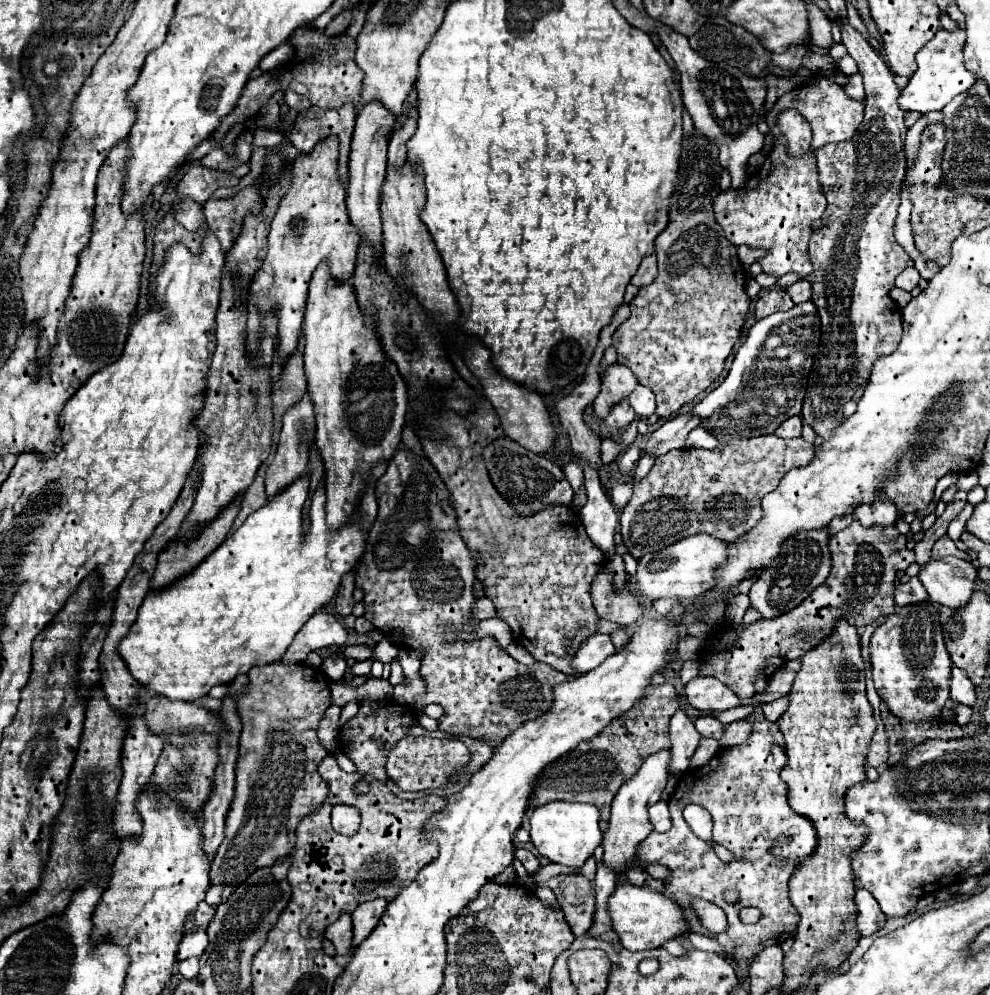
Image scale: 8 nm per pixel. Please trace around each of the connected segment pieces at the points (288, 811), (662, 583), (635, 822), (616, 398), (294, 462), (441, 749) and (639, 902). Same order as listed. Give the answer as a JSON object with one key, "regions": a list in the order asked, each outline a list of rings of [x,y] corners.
{"regions":[[[[272,662],[266,666],[254,666],[248,672],[248,686],[236,696],[238,714],[242,720],[240,734],[240,754],[236,762],[236,796],[226,818],[224,840],[212,860],[210,870],[210,890],[206,892],[206,902],[218,906],[228,900],[228,896],[246,880],[254,870],[276,864],[276,860],[290,856],[294,848],[294,832],[304,816],[318,810],[328,798],[328,786],[318,774],[320,762],[330,754],[318,740],[318,724],[324,718],[326,708],[332,704],[330,680],[320,668],[308,664],[284,666]]],[[[708,534],[688,536],[656,554],[644,554],[638,560],[634,576],[634,594],[642,602],[654,602],[656,598],[696,598],[710,584],[714,584],[714,568],[726,560],[726,542]]],[[[664,748],[656,754],[650,754],[642,762],[640,770],[628,782],[624,782],[622,788],[618,790],[618,794],[614,796],[612,816],[610,816],[608,830],[606,830],[604,842],[602,842],[602,848],[604,848],[602,862],[608,864],[610,868],[614,868],[618,874],[624,872],[632,864],[638,844],[652,832],[652,824],[648,822],[648,806],[656,804],[660,800],[660,794],[666,788],[668,776],[670,776],[670,748]]],[[[614,362],[602,372],[602,390],[594,400],[594,412],[604,418],[614,404],[618,404],[624,396],[628,396],[638,380],[630,372],[630,368]]],[[[304,394],[300,402],[296,402],[294,406],[290,406],[284,416],[282,416],[282,432],[280,432],[280,442],[278,442],[278,452],[274,462],[268,466],[266,470],[266,494],[268,498],[278,494],[282,488],[286,488],[288,484],[292,484],[298,476],[306,474],[308,470],[308,454],[310,454],[310,446],[314,442],[314,428],[316,428],[316,412],[314,412],[314,404],[312,400]]],[[[416,738],[410,744],[396,744],[386,760],[386,772],[390,780],[400,790],[428,790],[428,788],[440,788],[446,784],[448,776],[454,772],[454,768],[460,768],[468,762],[470,752],[464,746],[464,742],[456,738]]],[[[618,884],[608,898],[606,910],[608,910],[614,932],[622,940],[622,946],[632,950],[632,952],[658,948],[658,946],[662,946],[662,942],[688,930],[688,924],[684,922],[682,910],[672,900],[668,900],[666,896],[662,896],[654,890],[638,888],[632,884]]]]}

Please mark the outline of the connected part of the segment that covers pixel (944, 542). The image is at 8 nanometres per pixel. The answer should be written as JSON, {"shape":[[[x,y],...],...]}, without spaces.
{"shape":[[[942,536],[940,540],[936,540],[936,544],[934,544],[934,548],[932,548],[932,556],[946,556],[946,554],[962,556],[962,550],[958,550],[956,544],[954,544],[948,536]]]}

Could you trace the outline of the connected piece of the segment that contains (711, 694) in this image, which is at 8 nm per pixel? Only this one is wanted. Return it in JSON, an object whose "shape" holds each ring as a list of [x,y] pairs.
{"shape":[[[696,676],[686,684],[688,702],[698,710],[728,710],[734,706],[742,706],[742,700],[718,678],[712,676]]]}

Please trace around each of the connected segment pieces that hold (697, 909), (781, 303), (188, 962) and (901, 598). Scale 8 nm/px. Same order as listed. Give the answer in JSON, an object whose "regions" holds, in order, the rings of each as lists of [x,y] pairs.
{"regions":[[[[690,900],[690,906],[704,928],[712,932],[722,932],[726,928],[726,914],[718,906],[704,900]]],[[[766,290],[755,301],[754,320],[760,320],[772,312],[788,311],[795,306],[792,298],[785,290]]],[[[186,958],[186,960],[178,960],[178,972],[184,978],[194,978],[198,974],[198,958]]],[[[916,576],[910,578],[906,584],[896,586],[896,592],[894,592],[896,606],[914,604],[914,602],[922,602],[922,600],[928,600],[928,598],[926,598],[926,590],[922,588],[922,584],[920,584],[920,580]]]]}

